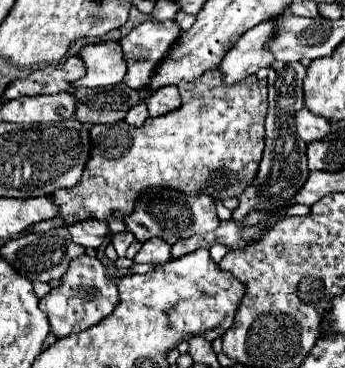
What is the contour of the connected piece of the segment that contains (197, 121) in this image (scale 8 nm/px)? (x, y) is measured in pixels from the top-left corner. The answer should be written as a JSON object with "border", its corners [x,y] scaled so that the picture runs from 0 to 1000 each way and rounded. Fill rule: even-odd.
{"border":[[[629,190],[594,196],[583,212],[559,223],[519,228],[525,288],[496,299],[490,310],[426,321],[409,348],[391,348],[357,326],[328,337],[275,337],[258,353],[264,408],[258,435],[246,446],[235,495],[212,511],[177,511],[148,527],[148,543],[171,565],[165,587],[148,598],[125,598],[119,609],[96,609],[78,630],[136,630],[165,614],[200,614],[229,598],[281,592],[316,598],[328,582],[357,592],[386,571],[397,533],[432,505],[490,505],[525,522],[594,522],[623,543],[641,538],[687,538],[739,484],[762,402],[768,402],[768,321],[774,321],[774,217],[751,217],[745,207],[722,207],[699,217],[699,228],[652,234],[641,228],[641,207]],[[293,413],[345,413],[333,429],[304,429]]]}

